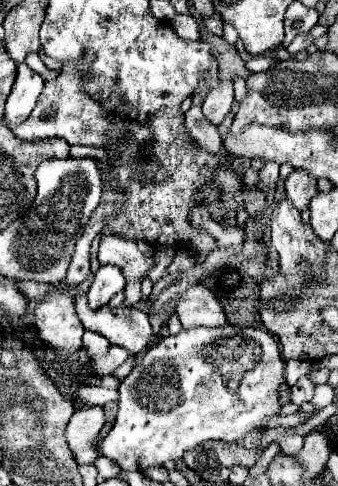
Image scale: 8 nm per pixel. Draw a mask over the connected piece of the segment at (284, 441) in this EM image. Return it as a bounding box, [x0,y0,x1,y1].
[275,433,303,455]

